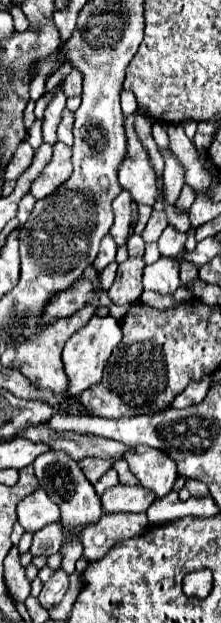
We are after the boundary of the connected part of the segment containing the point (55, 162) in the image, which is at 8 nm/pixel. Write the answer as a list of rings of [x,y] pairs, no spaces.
[[[56,142],[52,162],[44,168],[42,176],[38,176],[38,180],[34,180],[30,194],[34,194],[36,198],[46,198],[58,186],[62,186],[68,178],[70,178],[70,148],[62,142]]]

